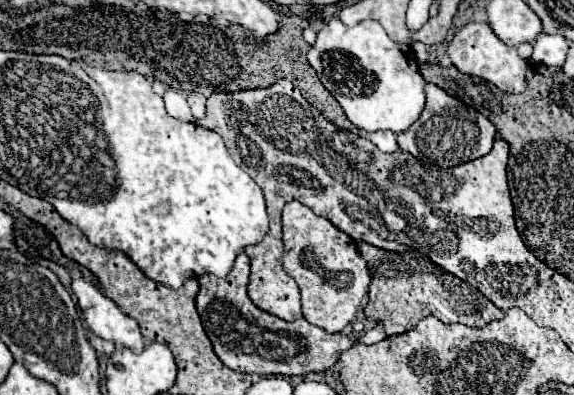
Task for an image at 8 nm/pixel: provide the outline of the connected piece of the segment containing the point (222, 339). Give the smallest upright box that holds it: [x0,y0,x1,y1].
[197,254,353,376]

